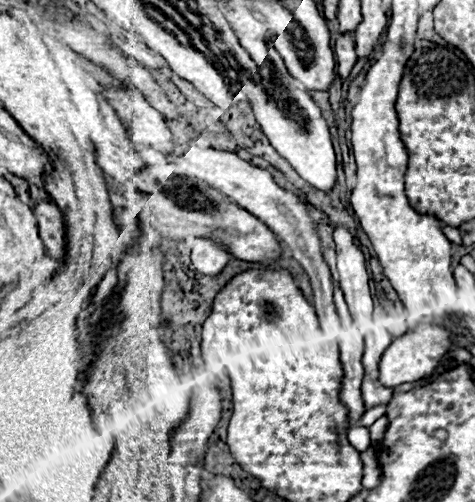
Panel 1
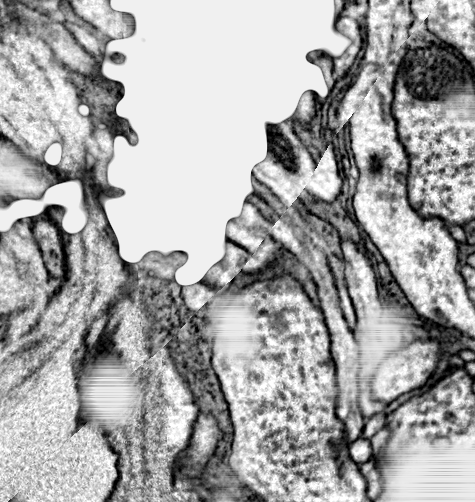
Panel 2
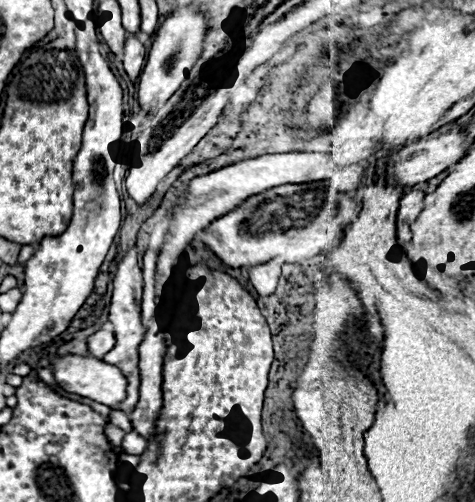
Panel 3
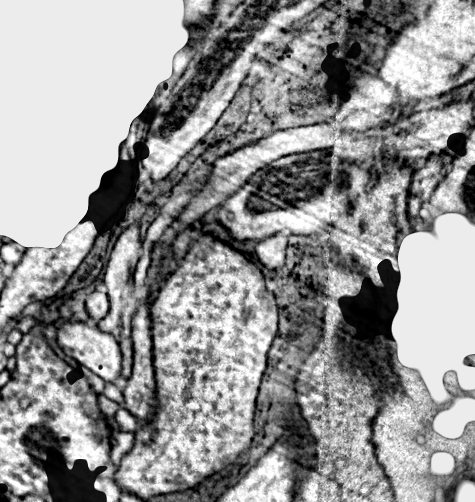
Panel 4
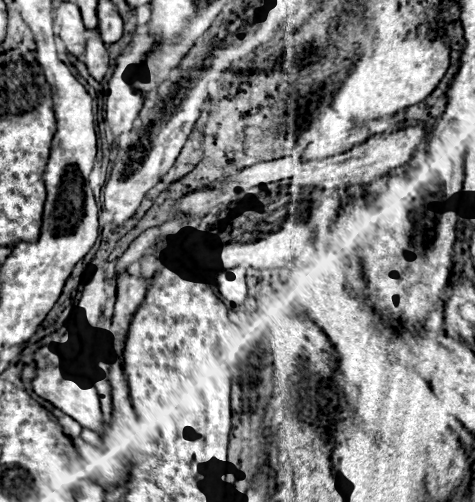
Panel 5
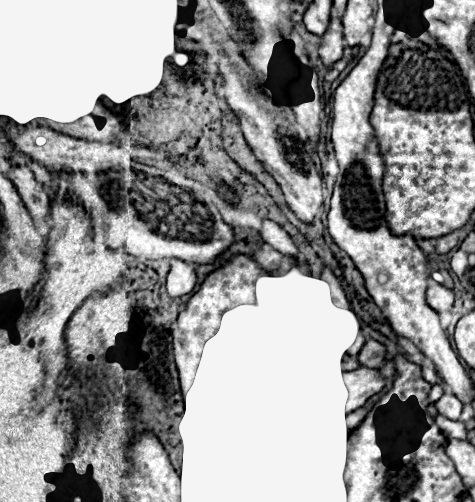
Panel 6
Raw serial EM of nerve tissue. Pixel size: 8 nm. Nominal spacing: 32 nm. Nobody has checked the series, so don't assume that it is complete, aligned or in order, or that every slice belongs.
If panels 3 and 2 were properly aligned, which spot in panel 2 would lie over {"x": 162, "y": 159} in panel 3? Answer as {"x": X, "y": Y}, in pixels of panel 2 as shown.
{"x": 282, "y": 184}

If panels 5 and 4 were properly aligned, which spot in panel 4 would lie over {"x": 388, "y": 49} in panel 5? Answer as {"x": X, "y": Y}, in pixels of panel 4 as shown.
{"x": 443, "y": 22}

